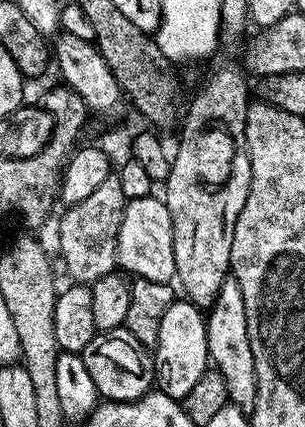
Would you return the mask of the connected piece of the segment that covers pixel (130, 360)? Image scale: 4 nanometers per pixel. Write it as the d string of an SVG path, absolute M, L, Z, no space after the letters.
M126 329L97 333L90 341L90 345L86 345L86 349L80 352L79 357L86 365L86 373L90 373L90 381L94 381L97 392L105 400L114 403L133 403L135 399L141 399L144 394L153 390L153 356L142 349L140 342L133 339Z

